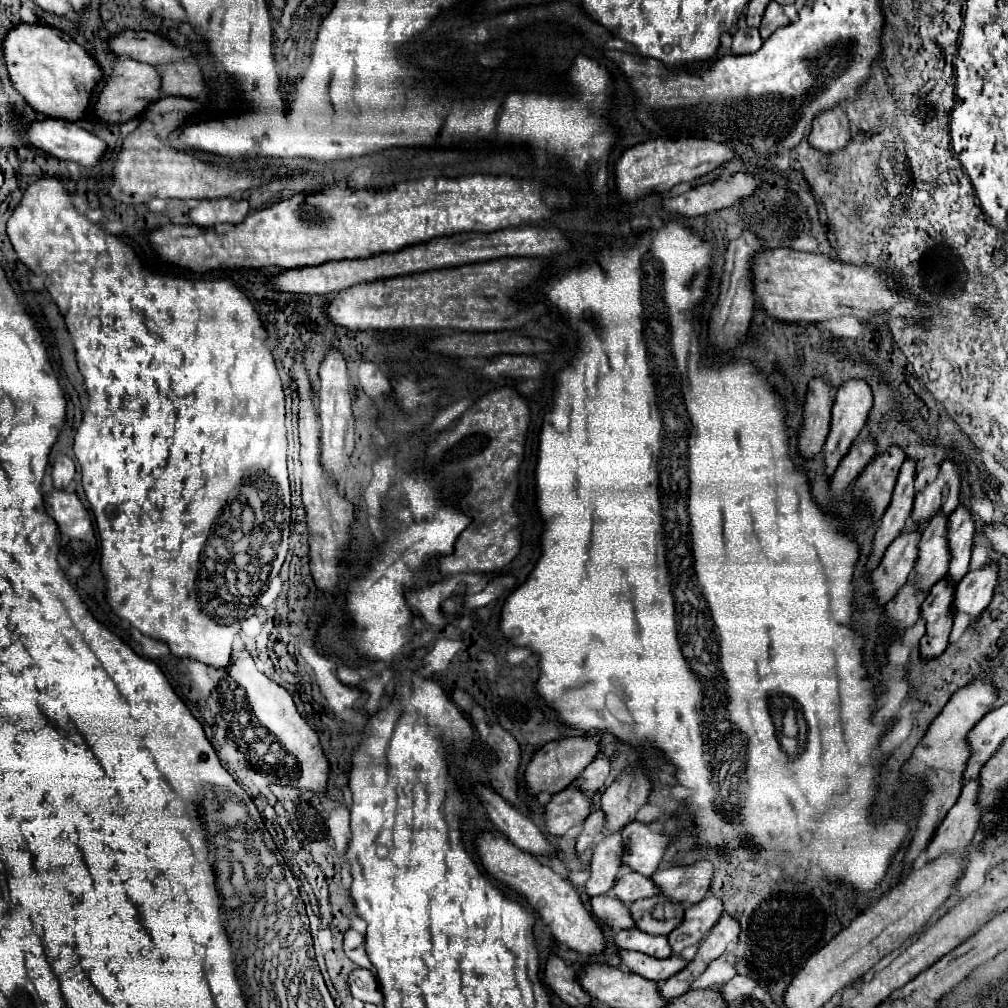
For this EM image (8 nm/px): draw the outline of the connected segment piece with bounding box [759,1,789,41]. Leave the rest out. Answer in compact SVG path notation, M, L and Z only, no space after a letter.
M771 1L769 7L767 7L767 11L765 11L765 15L763 15L761 27L759 27L761 39L767 41L767 37L771 37L775 29L785 27L785 25L789 25L789 19L787 19L787 15L783 13L783 7L779 7L779 3Z

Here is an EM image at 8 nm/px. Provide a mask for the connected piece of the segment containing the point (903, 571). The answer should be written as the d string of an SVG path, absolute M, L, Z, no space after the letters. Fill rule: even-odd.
M903 531L897 541L887 549L881 565L871 573L873 595L879 605L891 601L895 593L905 585L909 573L913 571L917 559L917 543L921 539L919 531Z

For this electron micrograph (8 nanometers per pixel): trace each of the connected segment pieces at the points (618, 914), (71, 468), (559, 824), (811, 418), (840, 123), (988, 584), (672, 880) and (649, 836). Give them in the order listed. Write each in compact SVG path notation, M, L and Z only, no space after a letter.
M597 895L591 899L591 905L593 905L595 917L605 921L609 927L615 927L615 929L635 927L635 919L631 917L631 911L623 905L623 901L611 895Z
M59 455L55 459L55 465L53 465L53 483L55 483L55 489L65 489L73 477L75 477L75 463L65 457L65 455Z
M567 787L553 795L547 803L547 827L551 835L563 835L577 823L583 823L591 813L591 799L577 787Z
M813 379L807 391L807 403L803 409L803 427L799 429L797 447L801 459L815 457L827 439L831 421L831 387L823 379Z
M841 107L817 115L813 121L813 129L807 137L809 145L823 151L825 155L841 151L849 139L851 139L849 119Z
M991 563L979 571L969 571L955 587L955 615L967 613L971 621L977 621L987 609L997 585L997 565Z
M697 861L687 867L659 869L651 879L671 901L681 901L685 907L689 907L709 895L713 881L713 863Z
M639 821L629 823L623 829L623 835L629 837L629 849L623 855L623 863L645 877L651 877L669 847L669 837L665 833L651 831L649 825Z

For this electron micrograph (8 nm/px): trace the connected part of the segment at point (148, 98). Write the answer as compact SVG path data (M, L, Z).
M121 59L117 63L117 73L111 77L111 81L105 85L99 103L95 105L97 115L111 123L125 123L129 119L139 117L145 113L145 109L163 97L161 91L161 77L149 63L139 63L133 59Z

